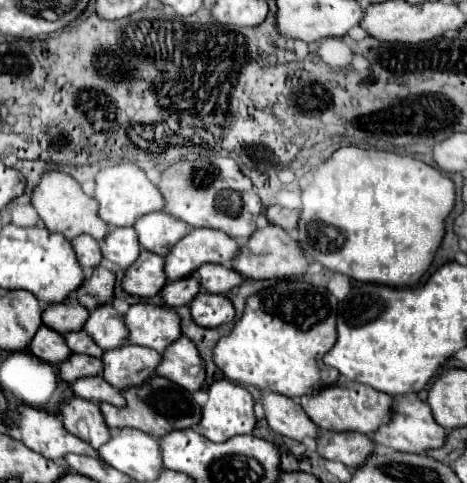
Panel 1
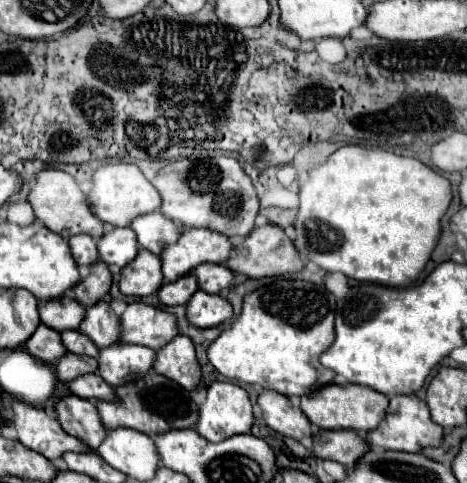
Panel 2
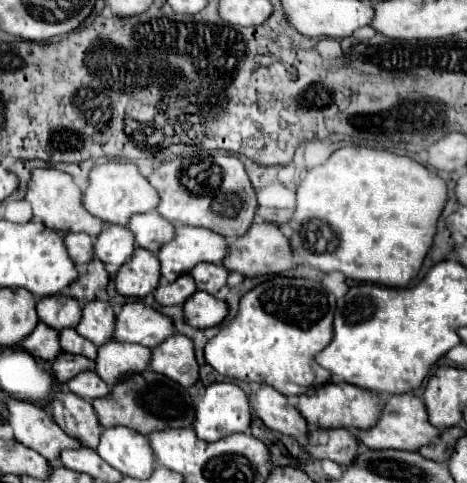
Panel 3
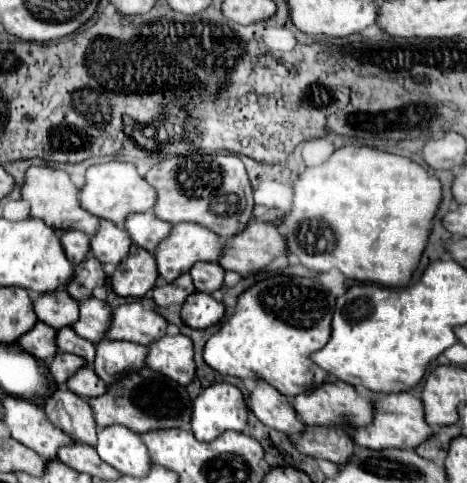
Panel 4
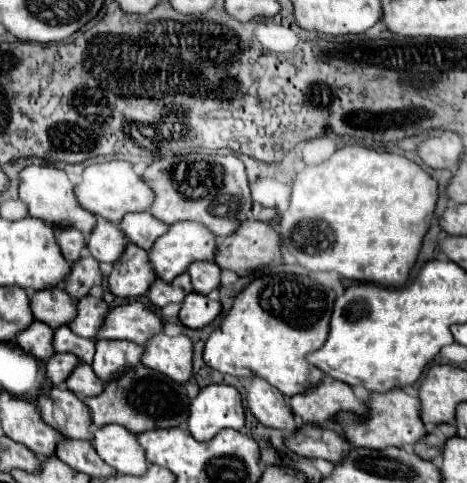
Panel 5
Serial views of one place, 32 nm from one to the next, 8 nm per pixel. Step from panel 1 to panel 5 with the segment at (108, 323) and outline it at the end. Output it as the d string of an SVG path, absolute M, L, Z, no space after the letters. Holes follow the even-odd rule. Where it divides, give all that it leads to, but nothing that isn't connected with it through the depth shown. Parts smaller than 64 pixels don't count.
M86 296L78 302L78 316L68 324L72 332L76 332L82 338L96 340L96 332L100 330L100 324L104 324L104 316L108 314L108 304L100 298Z

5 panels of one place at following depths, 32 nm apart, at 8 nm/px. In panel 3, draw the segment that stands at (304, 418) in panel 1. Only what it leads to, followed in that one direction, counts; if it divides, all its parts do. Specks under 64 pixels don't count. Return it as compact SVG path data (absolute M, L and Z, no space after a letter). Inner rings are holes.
M260 386L260 390L256 390L252 408L268 428L292 438L308 436L308 422L298 408L270 386Z

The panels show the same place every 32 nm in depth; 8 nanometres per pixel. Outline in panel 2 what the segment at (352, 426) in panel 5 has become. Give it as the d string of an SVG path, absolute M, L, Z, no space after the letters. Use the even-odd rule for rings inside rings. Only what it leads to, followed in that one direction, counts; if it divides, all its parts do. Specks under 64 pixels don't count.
M394 396L390 398L390 406L388 406L388 414L384 418L384 422L364 434L364 438L368 440L370 446L384 446L390 450L402 450L402 452L422 452L422 448L436 448L436 444L440 444L444 436L444 430L438 424L432 424L430 412L426 402L418 400L416 396Z

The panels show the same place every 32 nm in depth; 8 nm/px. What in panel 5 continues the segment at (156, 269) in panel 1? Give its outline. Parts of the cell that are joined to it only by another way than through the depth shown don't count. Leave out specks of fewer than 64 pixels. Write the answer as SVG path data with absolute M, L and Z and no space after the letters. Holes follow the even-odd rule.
M128 244L124 256L114 264L108 276L108 286L116 296L136 298L144 296L154 280L156 272L152 272L152 264L148 264L148 252L136 244Z

